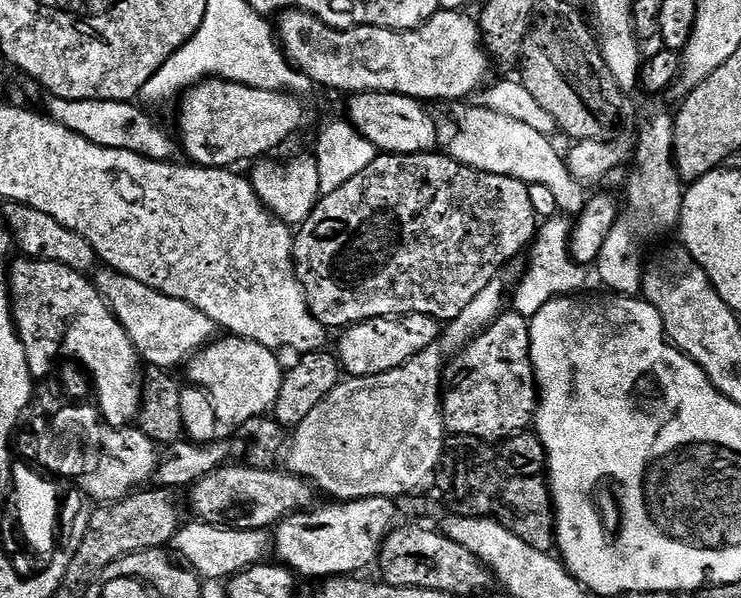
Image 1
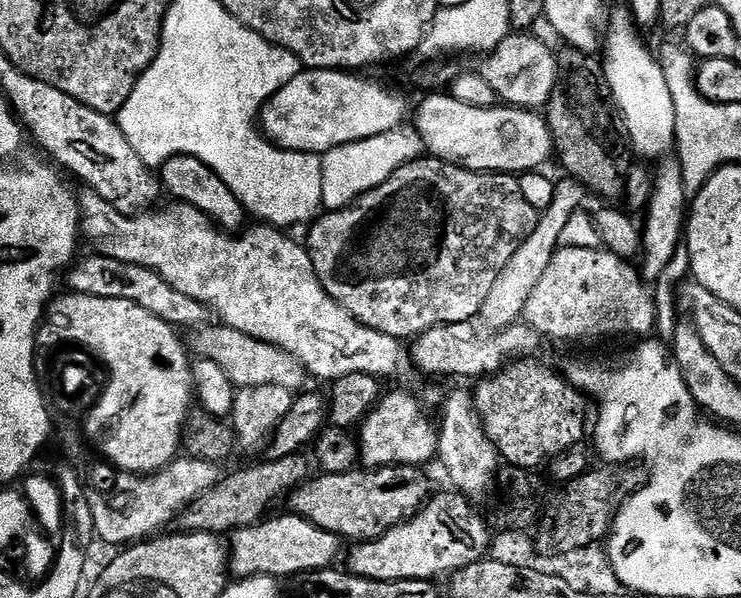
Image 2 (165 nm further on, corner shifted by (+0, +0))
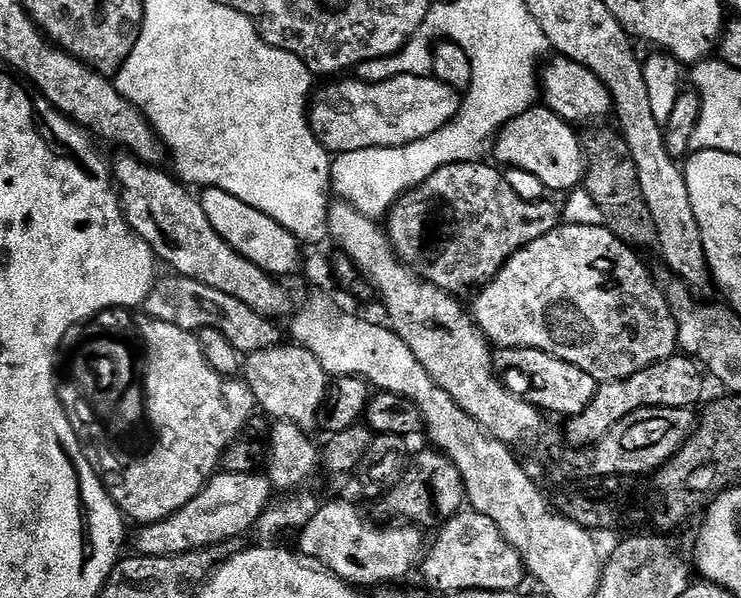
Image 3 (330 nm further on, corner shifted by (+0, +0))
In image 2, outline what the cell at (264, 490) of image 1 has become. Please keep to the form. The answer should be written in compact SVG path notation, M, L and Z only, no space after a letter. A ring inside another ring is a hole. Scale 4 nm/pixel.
M397 464L391 468L316 474L292 489L286 504L292 507L289 508L291 515L301 516L306 522L339 536L341 541L376 540L416 515L428 503L430 491L424 471L414 464Z

